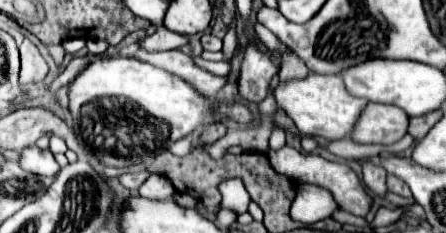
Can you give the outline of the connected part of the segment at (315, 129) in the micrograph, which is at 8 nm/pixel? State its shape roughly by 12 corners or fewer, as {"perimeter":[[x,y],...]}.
{"perimeter":[[309,74],[275,88],[305,136],[351,136],[369,104],[341,76]]}

